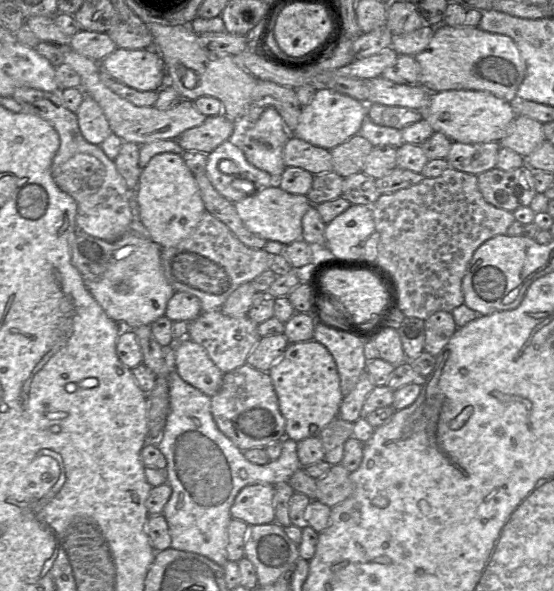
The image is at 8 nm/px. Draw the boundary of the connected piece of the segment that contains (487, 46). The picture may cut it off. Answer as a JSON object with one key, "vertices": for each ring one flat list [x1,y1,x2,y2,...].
{"vertices":[[442,23,434,28,427,48,414,58,420,67,420,85,431,93,487,91,508,102,515,102,526,74,525,61,510,37,478,27,453,27]]}

